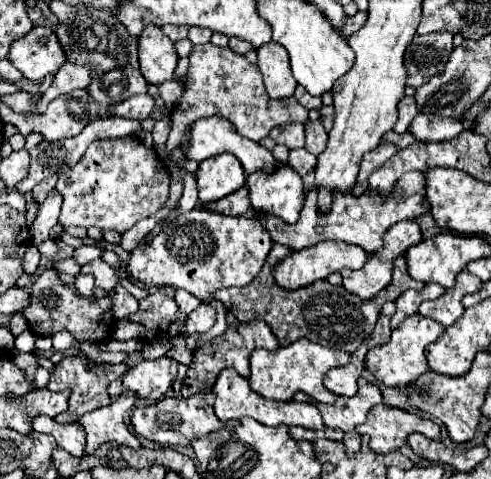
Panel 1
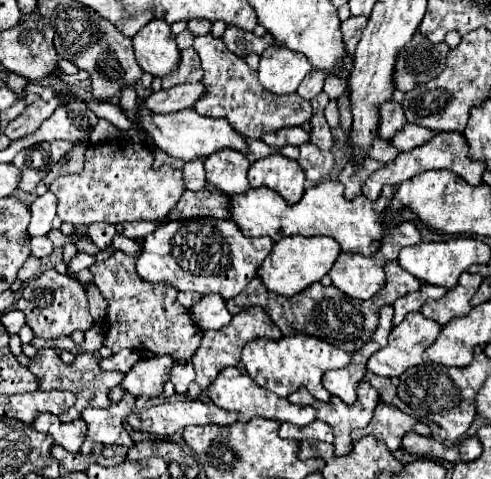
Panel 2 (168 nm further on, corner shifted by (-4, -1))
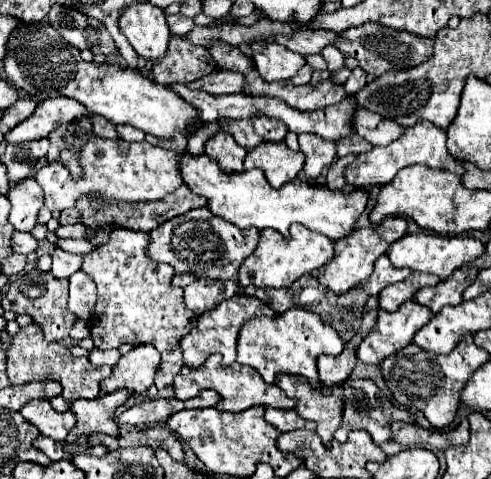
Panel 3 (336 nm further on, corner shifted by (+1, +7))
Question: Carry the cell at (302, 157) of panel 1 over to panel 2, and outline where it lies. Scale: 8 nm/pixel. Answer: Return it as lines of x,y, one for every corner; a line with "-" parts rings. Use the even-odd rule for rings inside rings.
309,142
299,146
299,150
301,150
301,154
299,154
297,162
299,162
299,166
303,166
309,182
319,182
325,174
331,172
331,168
333,168
333,154
331,152
323,152

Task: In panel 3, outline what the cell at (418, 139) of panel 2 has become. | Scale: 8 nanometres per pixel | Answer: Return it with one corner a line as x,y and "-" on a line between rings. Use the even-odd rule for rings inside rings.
358,108
358,112
354,112
354,130
374,146
386,146
392,140
400,138
404,132
404,128
394,120
382,118
364,108

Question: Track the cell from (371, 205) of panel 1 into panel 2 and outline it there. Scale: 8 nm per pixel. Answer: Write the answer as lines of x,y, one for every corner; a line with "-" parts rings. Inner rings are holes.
327,180
327,182
319,182
317,186
313,188
307,188
303,192
303,198
289,206
275,190
269,190
269,188
251,188
249,192
245,194
239,194
239,196
233,196
231,198
231,218
239,224
241,232
247,236
247,238
255,238
255,236
269,236
273,238
273,242
279,242
281,238
285,236
293,236
293,234
301,234
301,236
331,236
335,238
341,248
345,252
361,252
361,254
373,254
379,250
379,244
383,240
383,234
387,232
385,230
385,222
383,218
387,216
385,210
389,205
389,196
380,195
377,200
371,202
367,196
357,196
355,200
347,200
343,196
343,188
341,188
341,182
339,180

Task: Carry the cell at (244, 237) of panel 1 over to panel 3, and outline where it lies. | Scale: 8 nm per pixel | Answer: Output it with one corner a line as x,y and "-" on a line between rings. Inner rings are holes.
206,206
190,210
182,216
168,220
150,232
148,256
156,262
166,262
174,266
176,274
192,274
196,278
212,278
212,280
236,280
238,268
248,258
260,238
256,228
238,228
218,216
214,216

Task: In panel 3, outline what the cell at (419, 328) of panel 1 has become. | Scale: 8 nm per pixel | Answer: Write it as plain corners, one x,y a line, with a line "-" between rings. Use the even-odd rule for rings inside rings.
408,300
396,312
378,310
374,330
360,342
356,356
364,364
380,364
386,356
402,350
414,338
414,334
428,324
432,312
420,306
416,300

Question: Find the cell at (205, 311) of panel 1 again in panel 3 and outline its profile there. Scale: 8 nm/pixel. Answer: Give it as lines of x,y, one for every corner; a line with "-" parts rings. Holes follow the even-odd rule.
198,278
184,288
184,302
194,314
204,314
216,308
222,300
232,298
236,292
238,292
238,282
234,280

